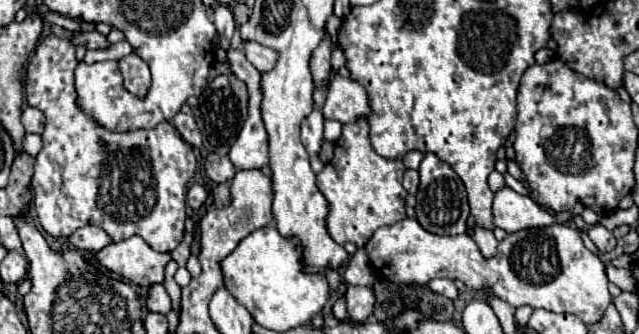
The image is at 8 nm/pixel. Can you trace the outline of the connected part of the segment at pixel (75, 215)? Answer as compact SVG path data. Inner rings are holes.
M49 34L45 36L39 46L35 48L35 56L29 60L27 64L27 78L25 78L25 96L27 96L27 102L29 106L35 106L39 108L47 122L45 122L45 130L41 134L43 138L43 148L41 152L37 154L35 158L35 172L33 172L33 180L31 180L31 188L33 188L33 204L35 204L35 214L43 226L43 230L47 234L51 234L53 238L69 238L77 228L85 226L85 224L95 224L95 226L101 226L111 238L113 242L121 242L129 236L141 236L153 250L157 252L173 252L179 242L181 242L181 236L183 236L183 224L185 224L185 196L187 196L187 186L189 186L189 180L191 176L195 174L195 154L193 154L193 148L189 144L185 144L185 140L181 140L181 136L177 136L177 130L171 126L171 122L161 122L153 128L137 128L137 130L129 130L129 132L111 132L103 126L99 126L93 116L89 116L87 112L83 112L77 104L77 92L75 92L75 68L77 68L77 58L75 58L75 46L71 40L65 40L65 38L59 38L55 34Z

